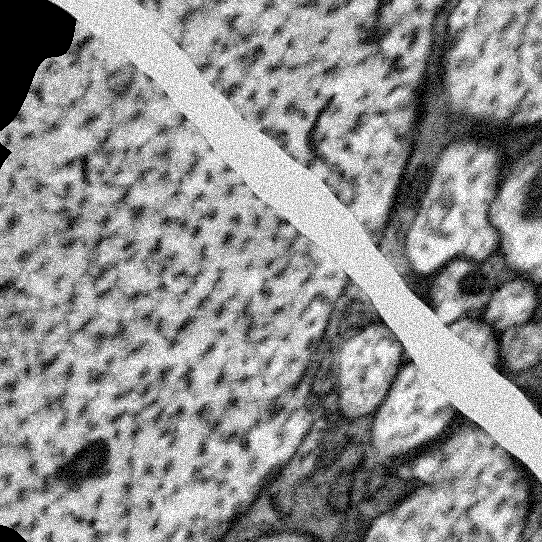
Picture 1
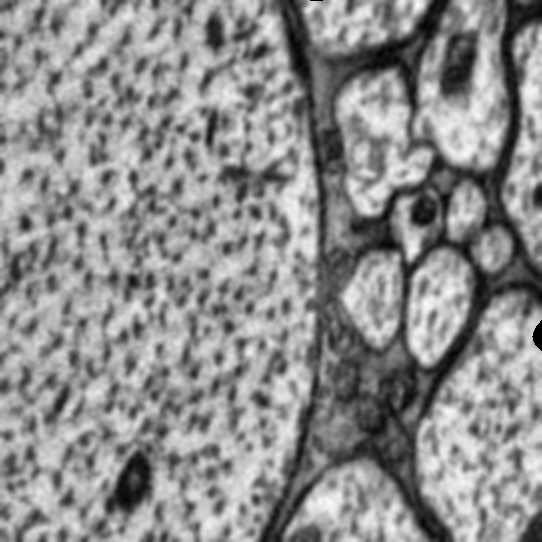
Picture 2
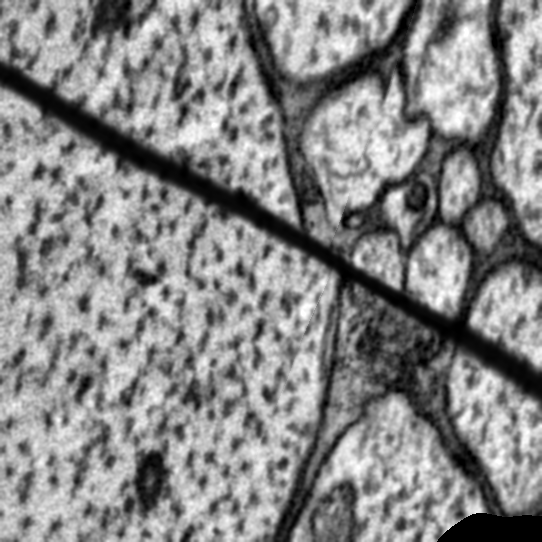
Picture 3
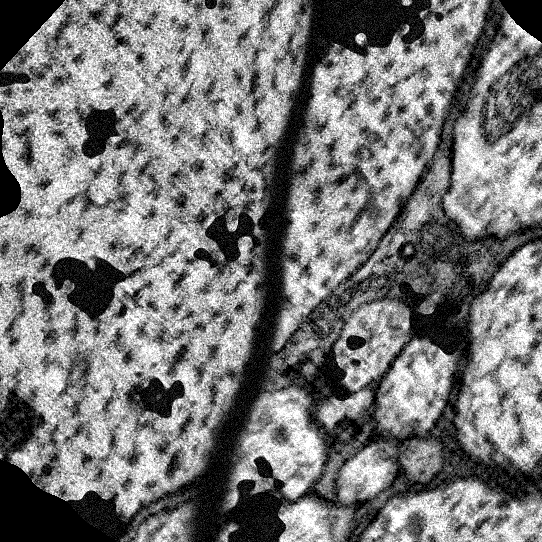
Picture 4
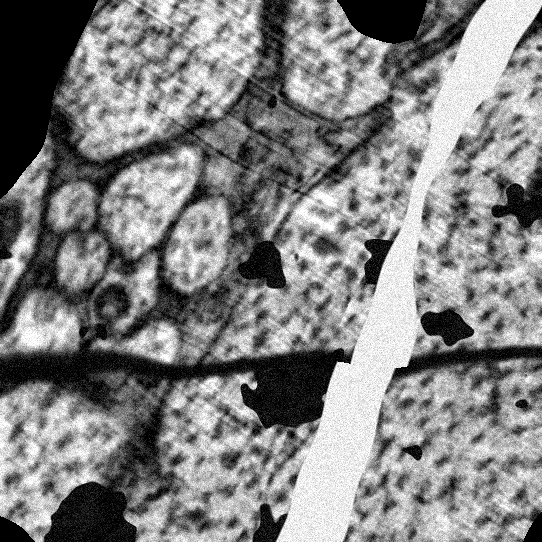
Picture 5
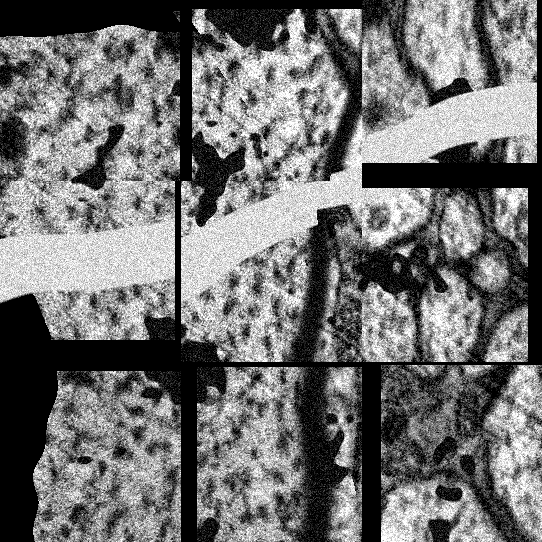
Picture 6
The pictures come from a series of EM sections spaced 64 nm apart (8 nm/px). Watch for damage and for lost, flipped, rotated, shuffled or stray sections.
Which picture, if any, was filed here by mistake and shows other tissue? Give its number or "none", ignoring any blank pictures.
none

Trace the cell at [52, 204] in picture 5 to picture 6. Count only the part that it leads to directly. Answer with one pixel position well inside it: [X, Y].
[490, 271]

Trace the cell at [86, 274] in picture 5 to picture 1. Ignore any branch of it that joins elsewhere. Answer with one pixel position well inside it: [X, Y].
[513, 304]

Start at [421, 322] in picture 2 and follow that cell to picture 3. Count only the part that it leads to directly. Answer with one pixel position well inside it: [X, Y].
[438, 275]

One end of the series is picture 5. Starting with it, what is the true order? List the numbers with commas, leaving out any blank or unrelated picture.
5, 1, 2, 3, 4, 6

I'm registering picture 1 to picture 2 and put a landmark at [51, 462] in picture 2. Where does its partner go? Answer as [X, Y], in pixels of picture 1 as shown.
[28, 399]

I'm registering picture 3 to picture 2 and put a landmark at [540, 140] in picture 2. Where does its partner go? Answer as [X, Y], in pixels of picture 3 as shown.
[535, 110]

